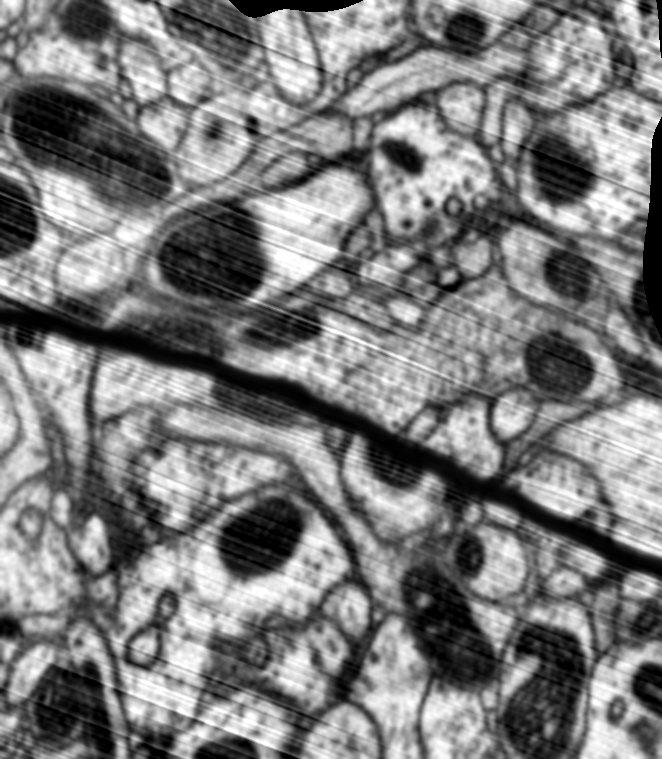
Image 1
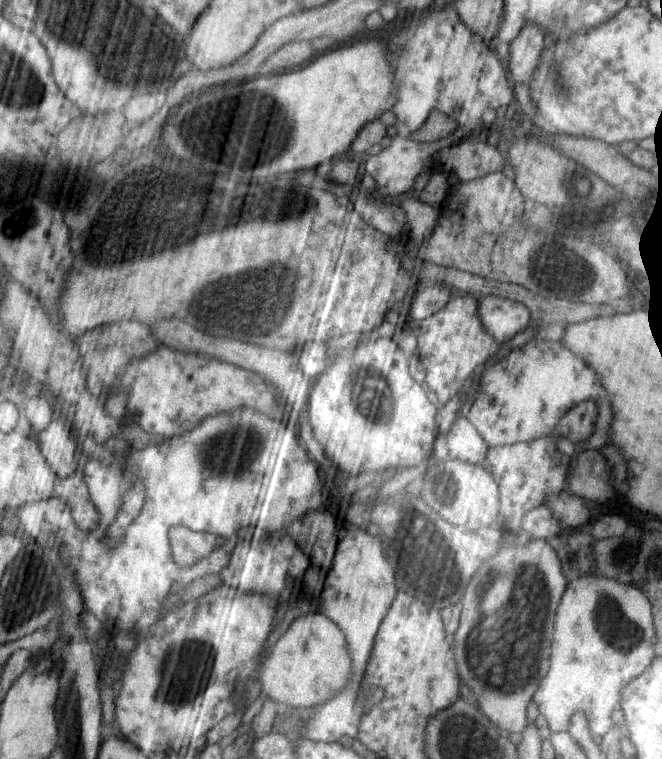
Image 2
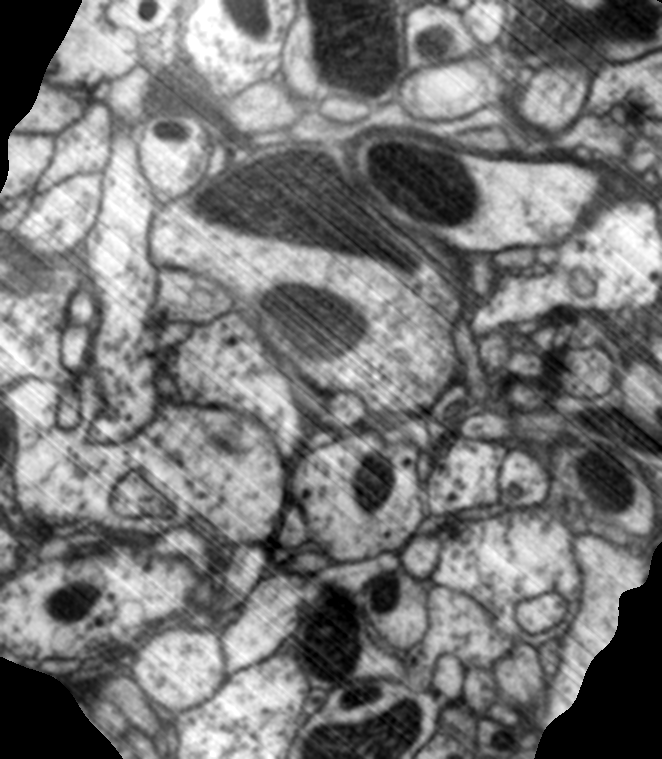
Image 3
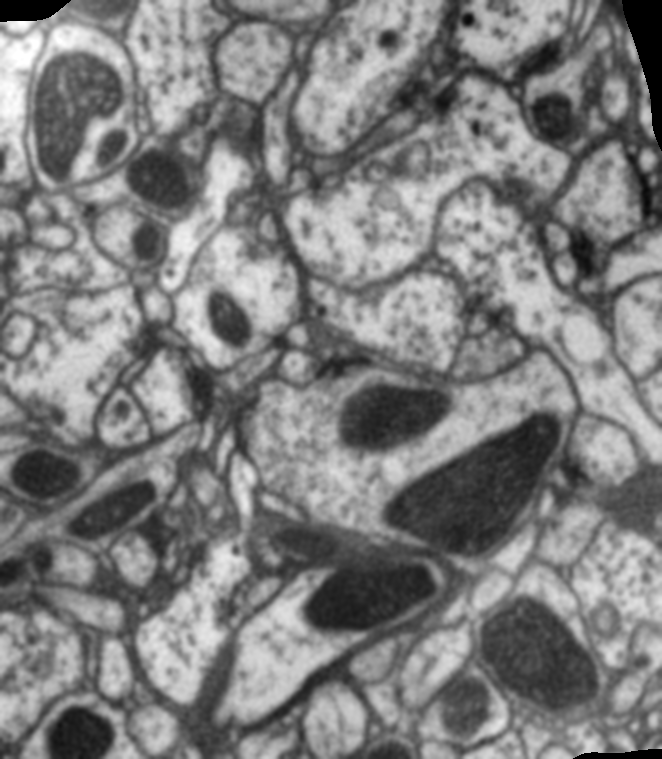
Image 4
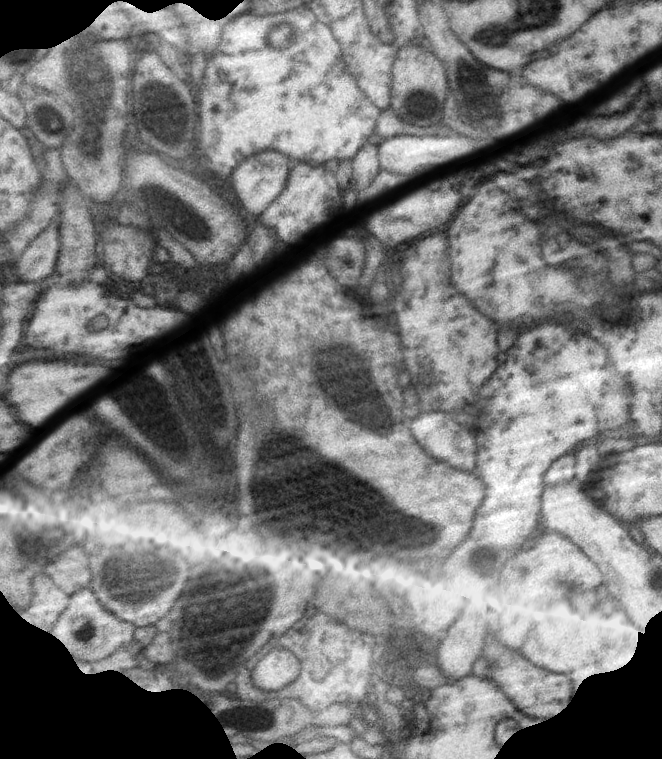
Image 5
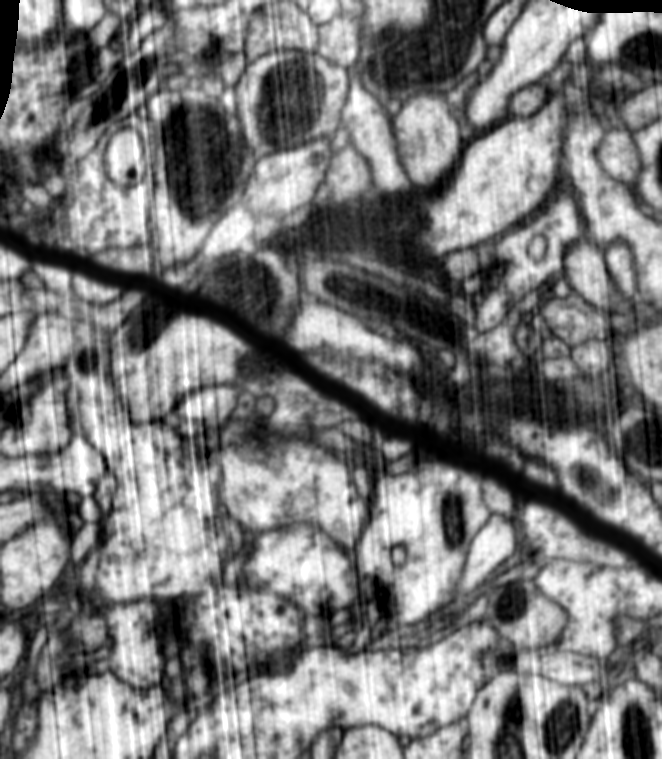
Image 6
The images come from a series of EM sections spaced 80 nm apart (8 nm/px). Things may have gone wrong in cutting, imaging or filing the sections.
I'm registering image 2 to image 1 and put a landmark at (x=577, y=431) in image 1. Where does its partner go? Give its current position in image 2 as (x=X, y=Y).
(x=572, y=330)

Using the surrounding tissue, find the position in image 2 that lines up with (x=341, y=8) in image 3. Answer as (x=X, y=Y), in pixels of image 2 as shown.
(x=87, y=27)

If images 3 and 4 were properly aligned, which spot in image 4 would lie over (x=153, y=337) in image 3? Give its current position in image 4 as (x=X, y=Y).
(x=496, y=299)

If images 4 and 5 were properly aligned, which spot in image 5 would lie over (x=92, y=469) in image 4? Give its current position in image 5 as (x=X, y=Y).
(x=196, y=167)

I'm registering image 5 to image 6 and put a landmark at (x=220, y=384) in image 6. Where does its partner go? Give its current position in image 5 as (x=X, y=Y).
(x=414, y=439)

